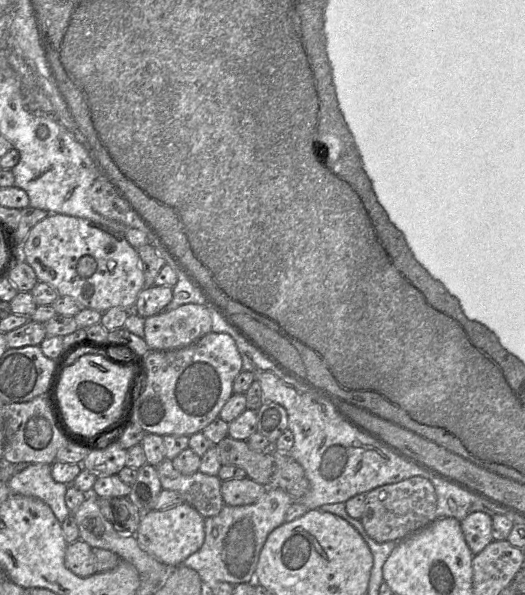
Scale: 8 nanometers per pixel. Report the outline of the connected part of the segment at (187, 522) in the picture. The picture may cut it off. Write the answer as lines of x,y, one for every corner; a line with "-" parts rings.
186,502
168,509
152,509
142,514
135,537
138,544
147,553
169,568
176,568
203,545
205,539
204,520
205,518

